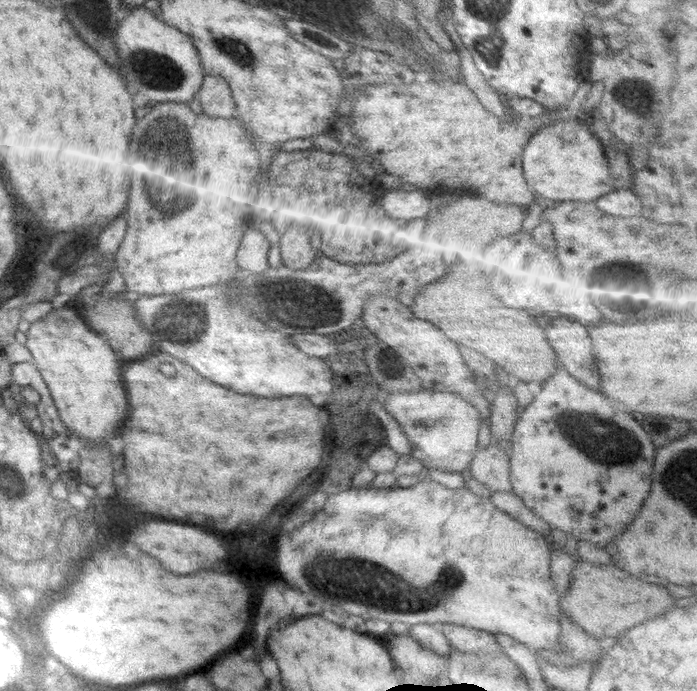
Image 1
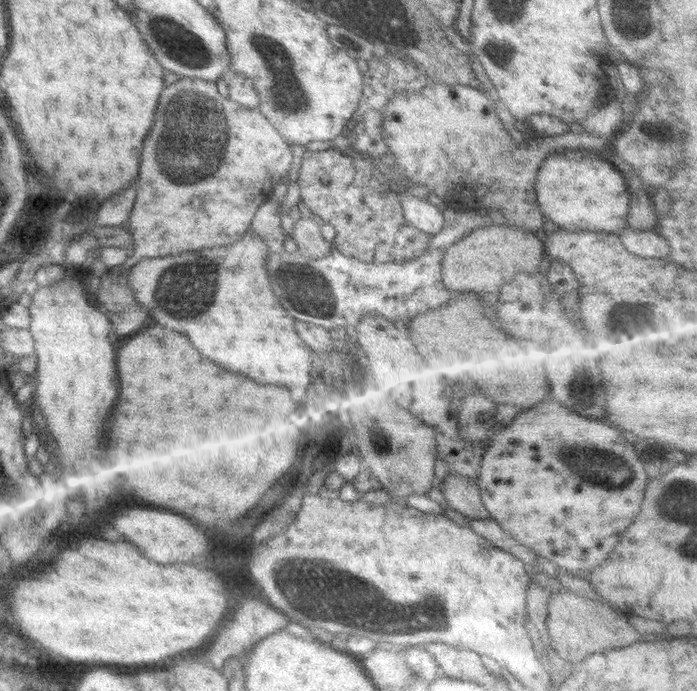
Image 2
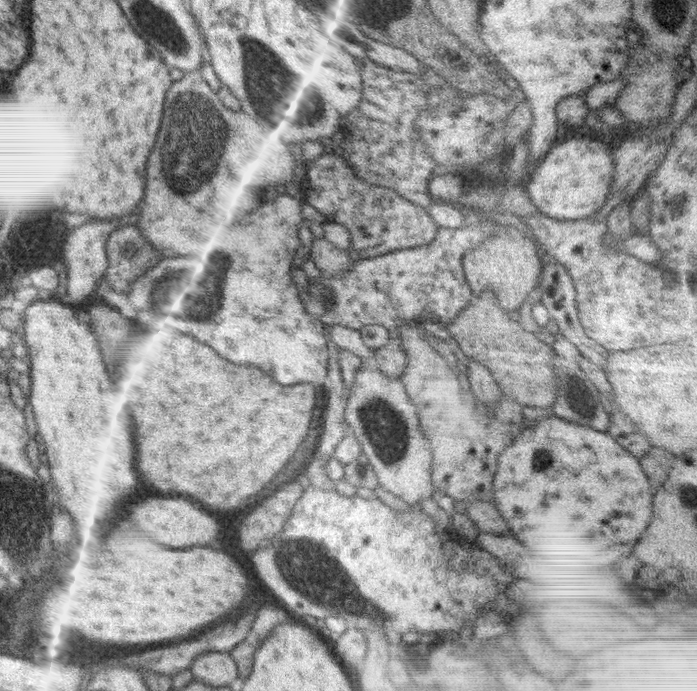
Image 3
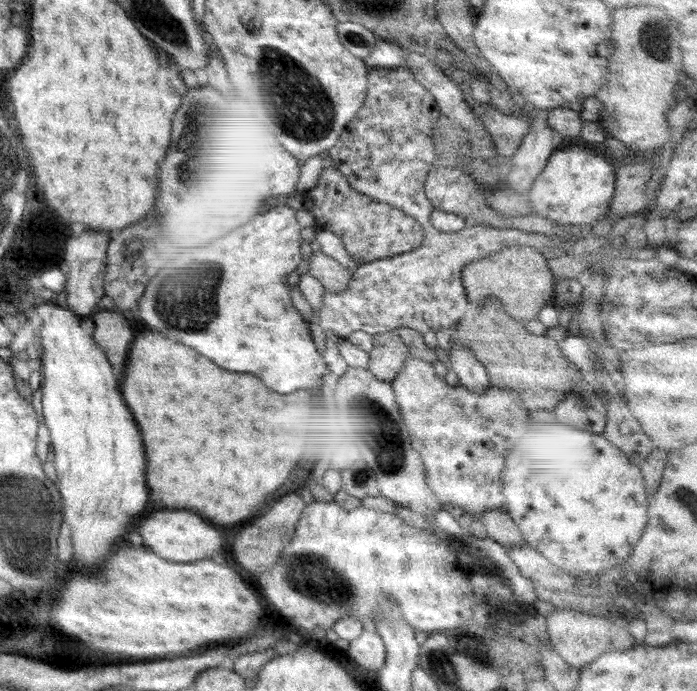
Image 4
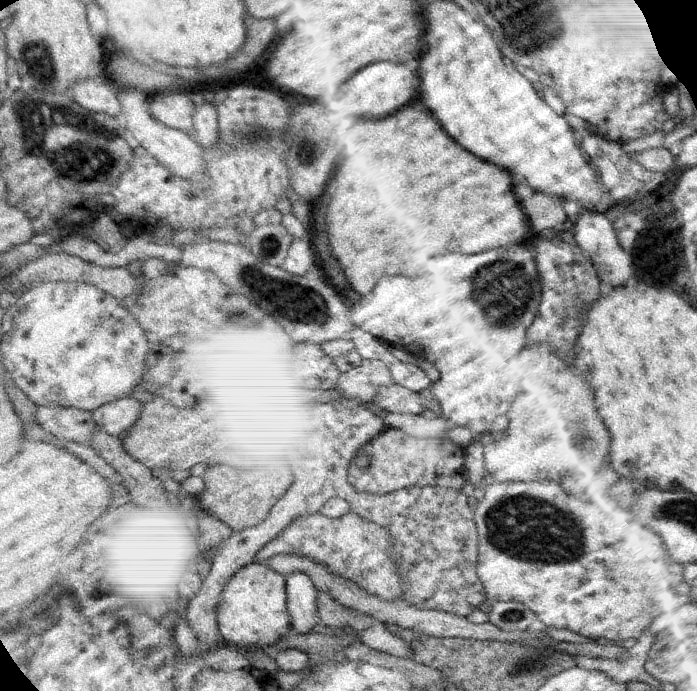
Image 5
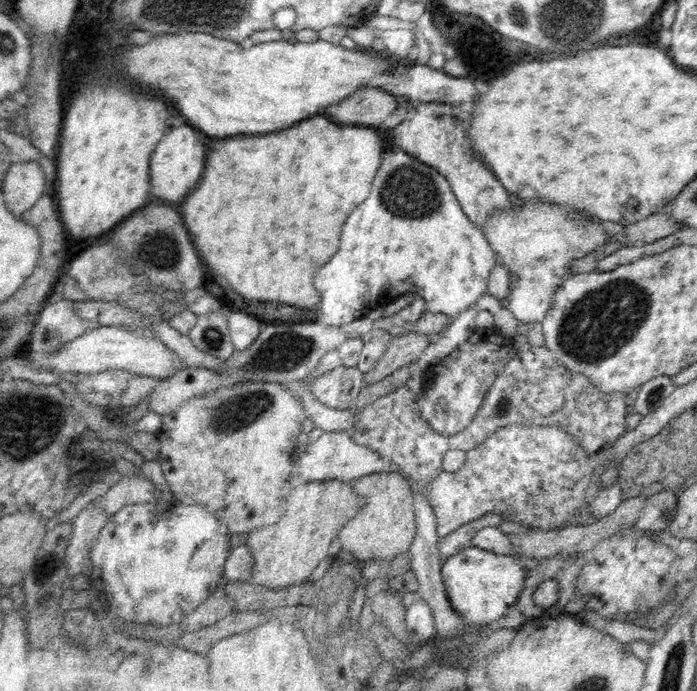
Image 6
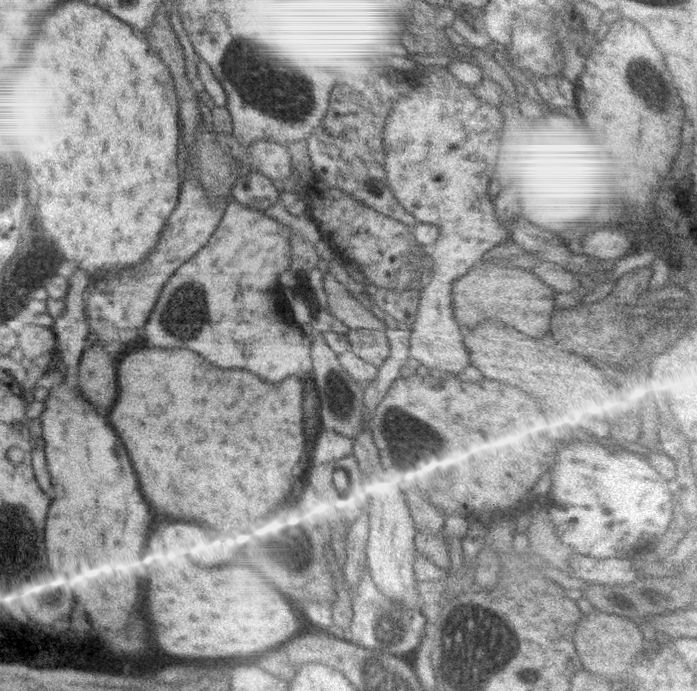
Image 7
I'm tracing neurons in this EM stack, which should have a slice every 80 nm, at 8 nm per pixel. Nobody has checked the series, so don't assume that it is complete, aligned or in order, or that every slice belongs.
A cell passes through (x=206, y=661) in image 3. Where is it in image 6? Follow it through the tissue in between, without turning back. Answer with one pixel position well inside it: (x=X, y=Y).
(x=23, y=185)

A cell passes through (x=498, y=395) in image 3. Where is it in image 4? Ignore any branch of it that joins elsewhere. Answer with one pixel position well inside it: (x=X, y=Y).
(x=473, y=375)

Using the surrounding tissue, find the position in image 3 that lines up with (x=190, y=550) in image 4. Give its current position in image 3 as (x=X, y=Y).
(x=192, y=538)

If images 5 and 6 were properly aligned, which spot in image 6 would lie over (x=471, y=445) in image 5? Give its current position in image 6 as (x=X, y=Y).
(x=496, y=315)

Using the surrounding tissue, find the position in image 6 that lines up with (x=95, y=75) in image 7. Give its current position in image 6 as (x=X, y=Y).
(x=652, y=137)

